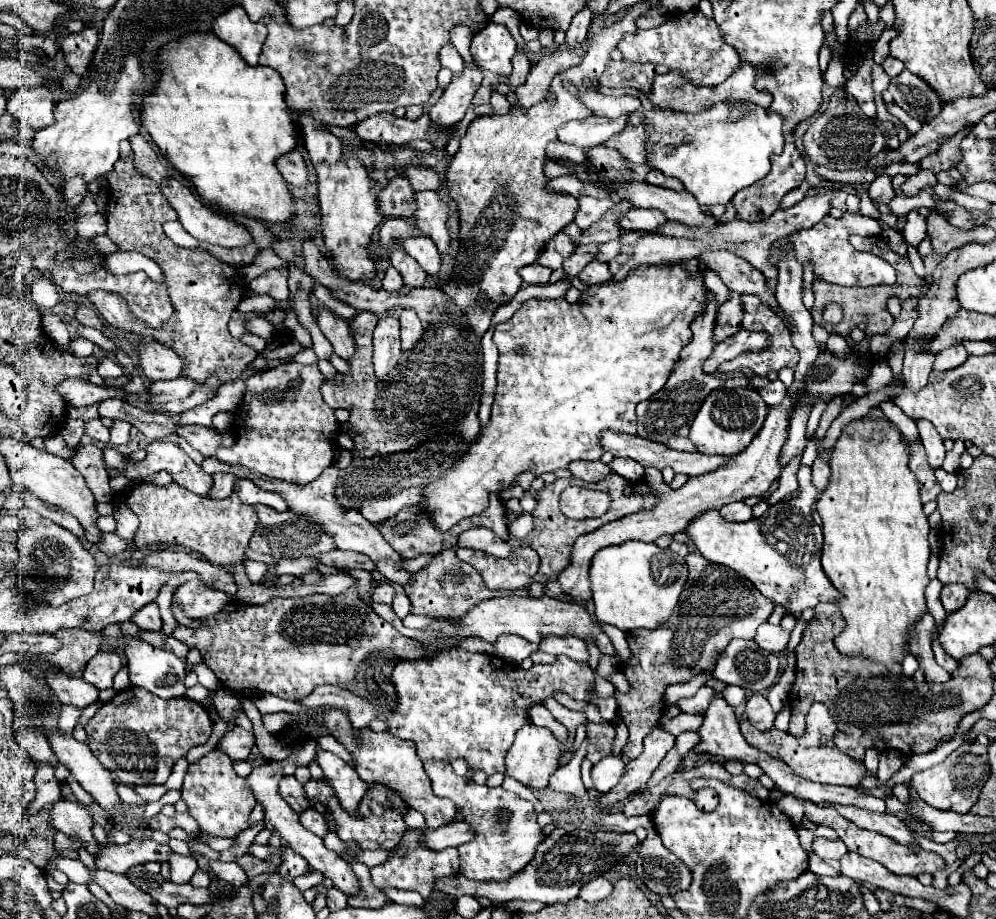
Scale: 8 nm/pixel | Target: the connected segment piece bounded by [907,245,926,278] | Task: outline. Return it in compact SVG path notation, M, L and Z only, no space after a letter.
M907 245L907 250L909 252L908 258L911 261L913 270L919 277L924 278L926 275L926 270L925 270L923 260L917 253L917 248L911 245Z

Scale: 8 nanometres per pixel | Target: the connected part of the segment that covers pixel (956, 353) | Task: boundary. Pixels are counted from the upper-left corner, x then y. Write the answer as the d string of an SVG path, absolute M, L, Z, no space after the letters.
M955 345L951 349L943 349L943 353L937 353L933 369L935 371L947 371L947 369L959 367L967 357L969 355L967 355L967 351L965 351L963 345Z

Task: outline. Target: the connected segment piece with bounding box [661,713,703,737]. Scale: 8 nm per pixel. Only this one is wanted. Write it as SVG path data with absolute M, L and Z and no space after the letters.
M681 713L681 715L675 717L675 719L663 717L663 719L661 719L661 725L663 725L669 733L673 733L673 735L677 737L679 733L683 733L683 731L687 731L687 729L697 729L697 727L701 725L701 721L703 721L703 715Z

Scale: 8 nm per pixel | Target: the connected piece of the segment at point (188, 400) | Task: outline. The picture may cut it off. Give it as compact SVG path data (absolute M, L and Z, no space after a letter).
M177 377L171 381L155 381L149 385L149 403L155 411L185 413L215 397L219 381L211 377L207 385L199 385L189 377Z

